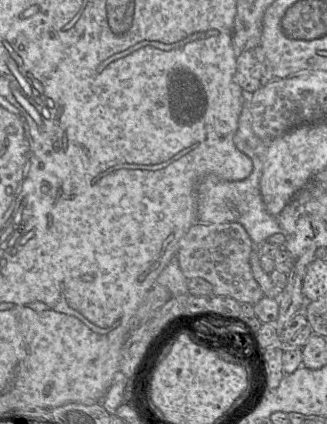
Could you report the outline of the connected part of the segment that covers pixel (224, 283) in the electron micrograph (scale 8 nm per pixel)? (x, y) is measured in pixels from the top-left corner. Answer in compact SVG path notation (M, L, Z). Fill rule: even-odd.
M194 223L178 241L175 258L186 278L208 281L214 288L214 295L254 305L266 296L255 280L250 265L255 248L249 234L239 223Z

